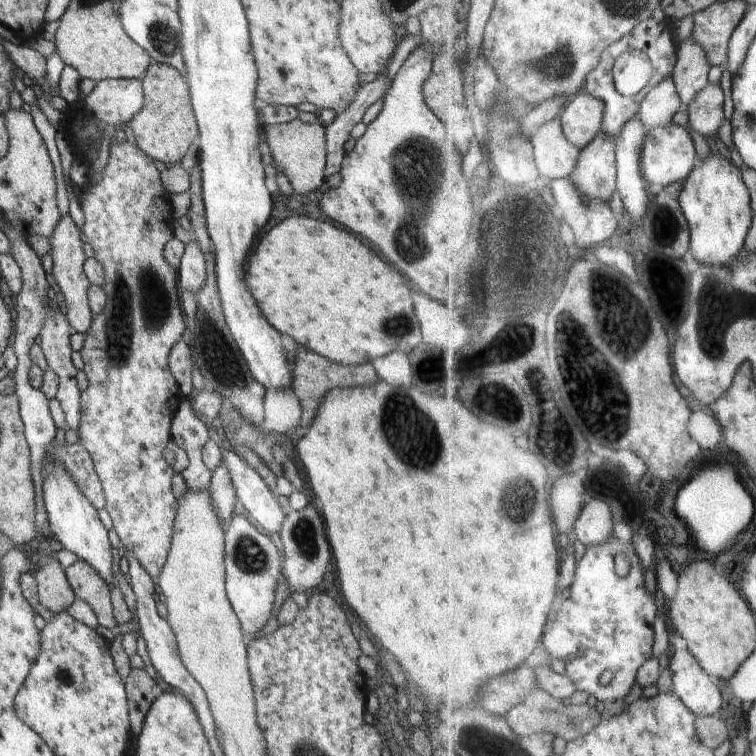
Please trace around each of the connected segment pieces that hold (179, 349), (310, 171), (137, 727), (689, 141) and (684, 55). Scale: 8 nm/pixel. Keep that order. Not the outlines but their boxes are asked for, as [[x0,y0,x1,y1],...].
[[168,340,194,399],[262,119,327,195],[124,669,156,742],[642,123,698,187],[673,37,713,109]]

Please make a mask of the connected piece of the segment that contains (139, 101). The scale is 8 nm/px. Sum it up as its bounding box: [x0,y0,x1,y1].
[86,79,144,128]

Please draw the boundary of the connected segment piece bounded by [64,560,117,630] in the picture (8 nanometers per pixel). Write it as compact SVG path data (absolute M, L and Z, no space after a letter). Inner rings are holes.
M82 560L65 568L64 573L75 596L94 610L98 623L114 630L117 622L113 616L110 590L104 580Z

